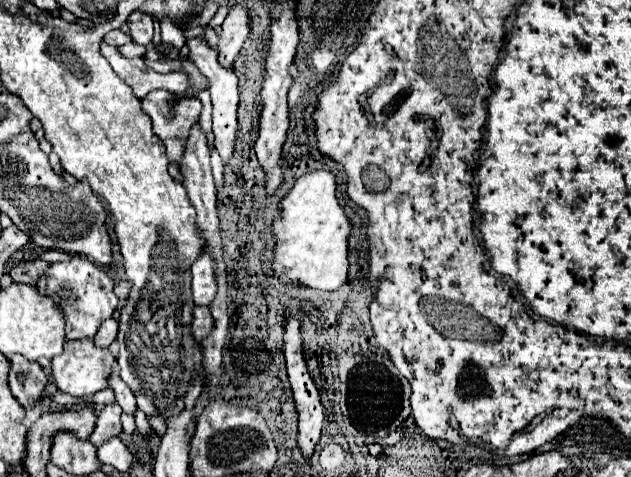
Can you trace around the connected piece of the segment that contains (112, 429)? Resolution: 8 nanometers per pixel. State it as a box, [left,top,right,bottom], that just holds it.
[88,402,122,444]

